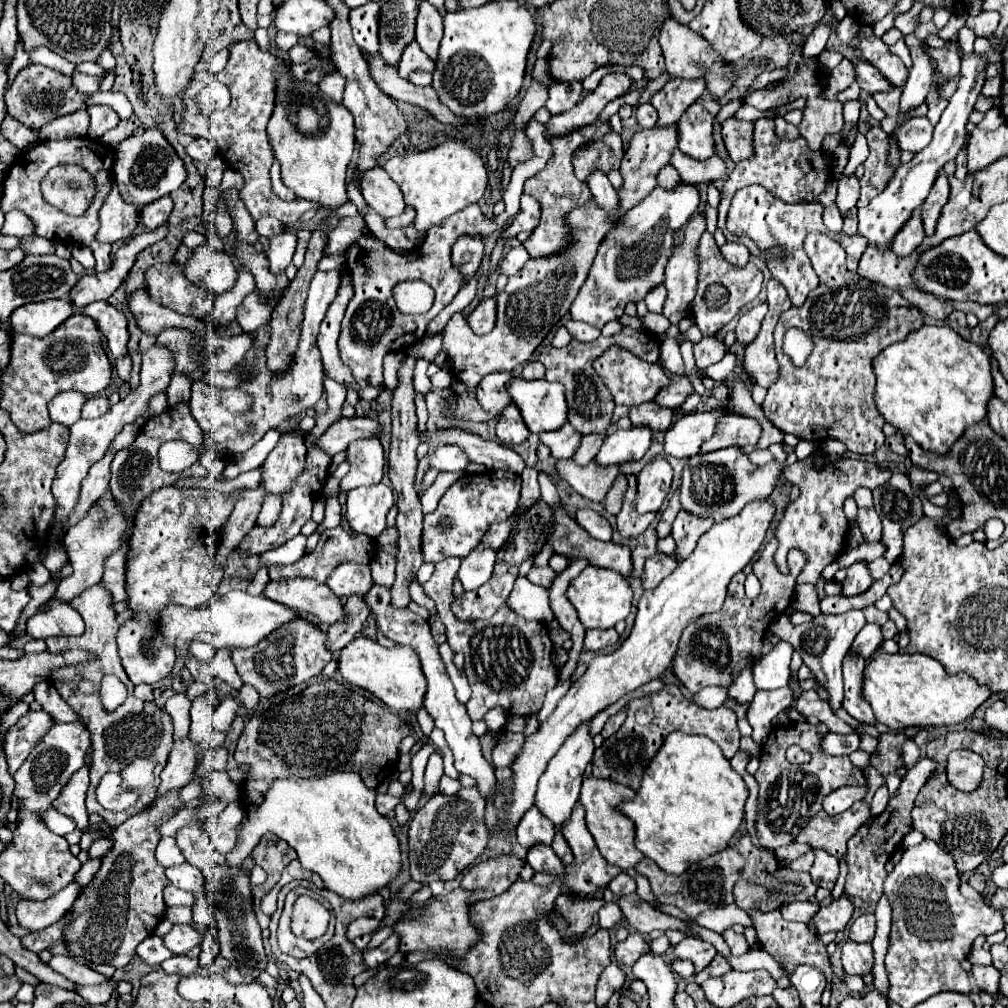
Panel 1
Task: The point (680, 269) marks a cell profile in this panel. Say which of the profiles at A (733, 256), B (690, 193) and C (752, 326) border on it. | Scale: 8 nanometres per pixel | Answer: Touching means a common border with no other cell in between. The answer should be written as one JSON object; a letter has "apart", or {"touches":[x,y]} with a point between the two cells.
{"A":"apart","B":{"touches":[667,265]},"C":"apart"}

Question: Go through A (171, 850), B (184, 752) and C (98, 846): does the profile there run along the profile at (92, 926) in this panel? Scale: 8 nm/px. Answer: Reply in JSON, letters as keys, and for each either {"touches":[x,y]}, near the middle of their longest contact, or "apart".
{"A":{"touches":[156,857]},"B":{"touches":[169,789]},"C":{"touches":[109,847]}}

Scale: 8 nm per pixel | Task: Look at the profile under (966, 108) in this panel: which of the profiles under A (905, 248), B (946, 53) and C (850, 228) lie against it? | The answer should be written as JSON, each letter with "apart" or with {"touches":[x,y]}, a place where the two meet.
{"A":{"touches":[902,224]},"B":{"touches":[960,64]},"C":{"touches":[857,219]}}

